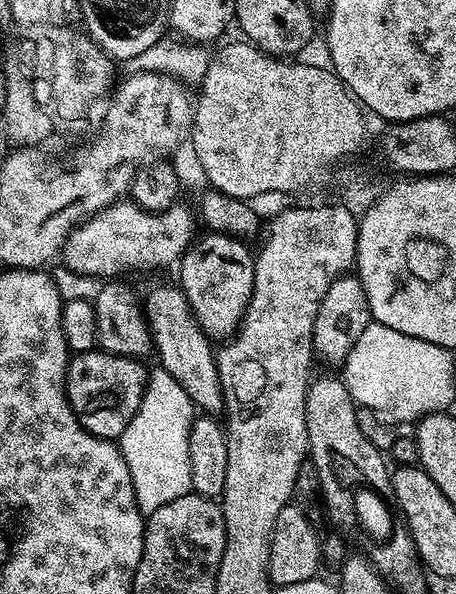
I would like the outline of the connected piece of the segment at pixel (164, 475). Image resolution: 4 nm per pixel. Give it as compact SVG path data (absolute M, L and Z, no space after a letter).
M153 367L148 373L138 414L134 414L130 426L126 426L118 441L130 470L136 505L141 513L150 514L158 510L158 506L166 506L166 502L174 502L174 498L182 498L192 491L188 435L193 419L194 405L186 390L170 378L165 368Z

